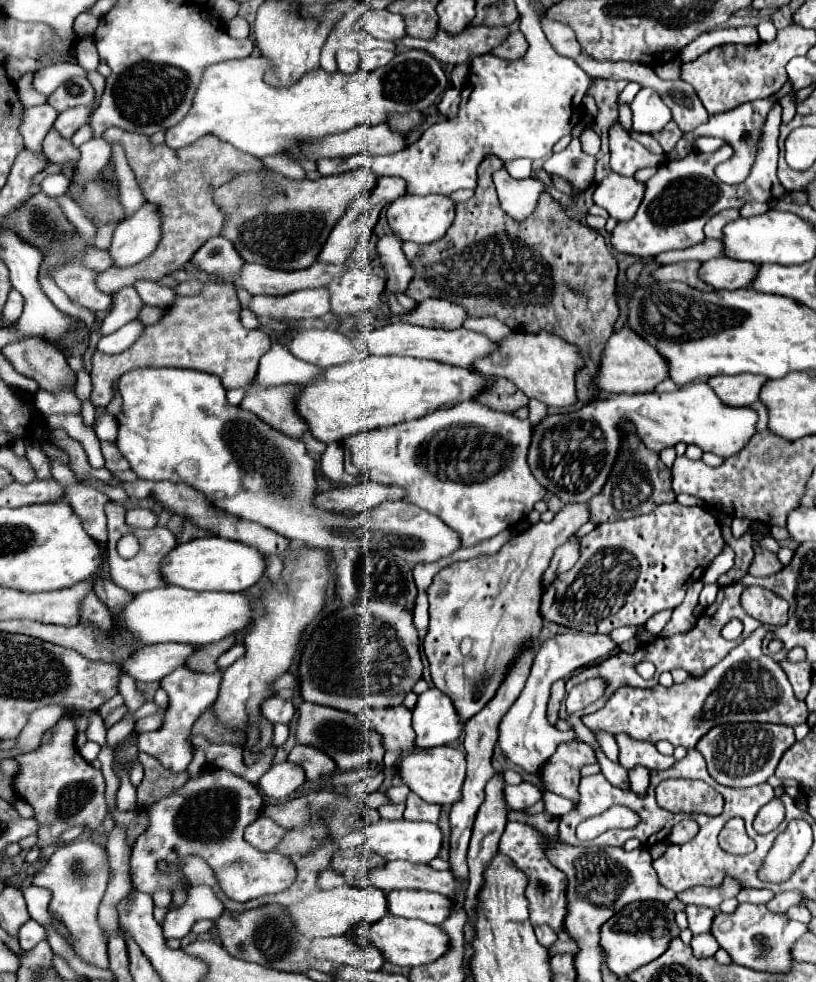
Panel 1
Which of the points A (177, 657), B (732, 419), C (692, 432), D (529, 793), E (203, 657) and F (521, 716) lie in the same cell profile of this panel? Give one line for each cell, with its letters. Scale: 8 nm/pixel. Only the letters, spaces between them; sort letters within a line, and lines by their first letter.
A
B C
D
E
F

